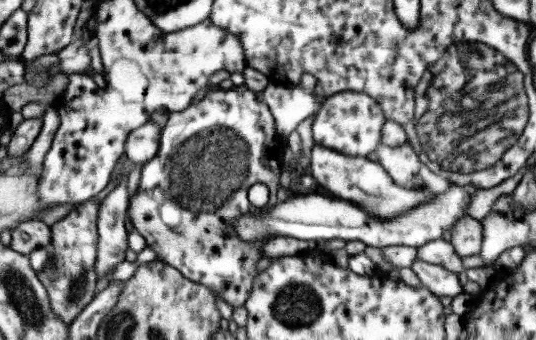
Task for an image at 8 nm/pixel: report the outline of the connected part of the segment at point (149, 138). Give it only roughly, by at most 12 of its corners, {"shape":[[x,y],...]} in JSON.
{"shape":[[150,119],[130,130],[126,159],[143,165],[154,158],[159,130]]}

